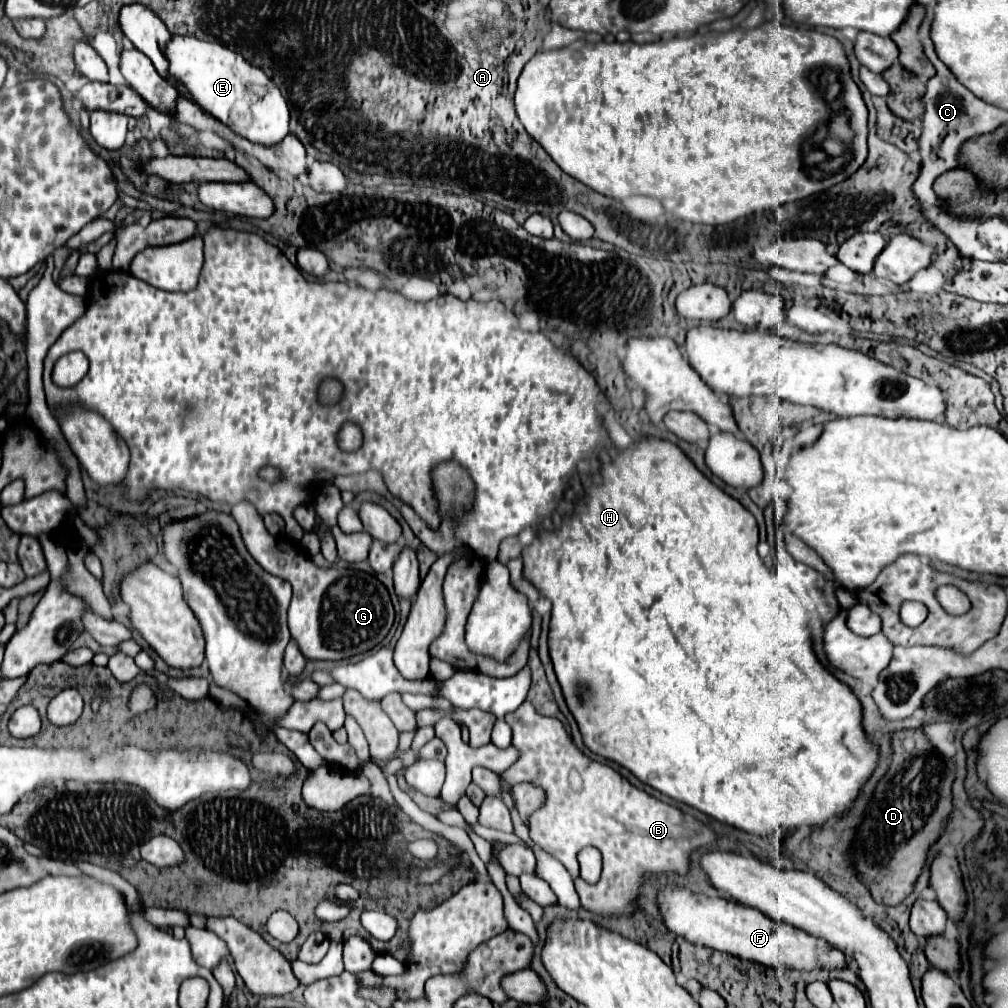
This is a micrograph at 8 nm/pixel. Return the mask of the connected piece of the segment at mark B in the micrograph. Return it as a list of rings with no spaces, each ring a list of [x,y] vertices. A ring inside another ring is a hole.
[[[524,701],[516,711],[504,715],[504,721],[512,727],[512,747],[518,749],[520,757],[516,763],[512,763],[500,777],[508,783],[508,789],[512,789],[518,783],[532,783],[536,787],[542,787],[544,791],[544,803],[528,817],[528,829],[530,839],[546,853],[550,853],[554,859],[558,859],[568,873],[574,879],[576,893],[580,895],[580,905],[600,917],[630,917],[636,911],[636,903],[640,897],[640,887],[652,877],[652,875],[688,875],[690,871],[690,853],[694,849],[700,849],[712,841],[716,841],[716,833],[700,823],[696,817],[682,813],[678,807],[672,807],[646,791],[634,787],[628,779],[624,779],[618,771],[612,767],[592,761],[586,757],[568,731],[564,729],[562,721],[556,717],[544,717],[538,715],[530,701]],[[594,845],[600,849],[604,857],[604,871],[596,885],[588,885],[580,879],[578,873],[578,861],[576,853],[586,847]]]

